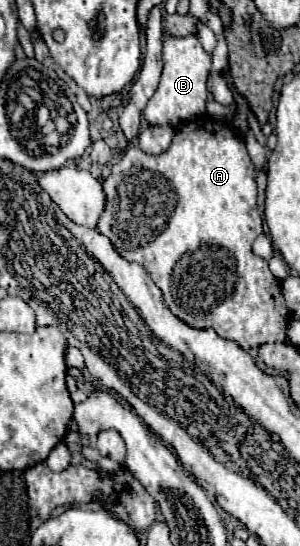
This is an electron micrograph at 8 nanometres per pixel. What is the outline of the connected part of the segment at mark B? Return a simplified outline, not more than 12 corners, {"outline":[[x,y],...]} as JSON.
{"outline":[[162,35],[164,71],[142,115],[180,127],[206,113],[212,57]]}

